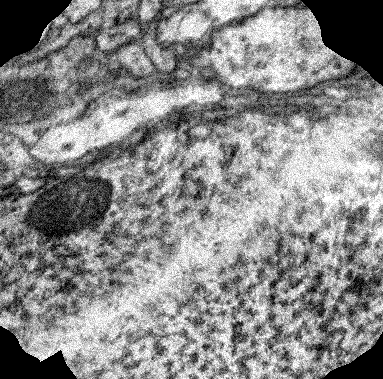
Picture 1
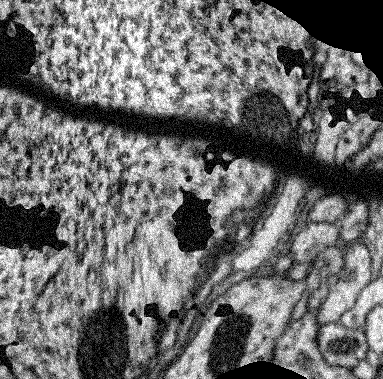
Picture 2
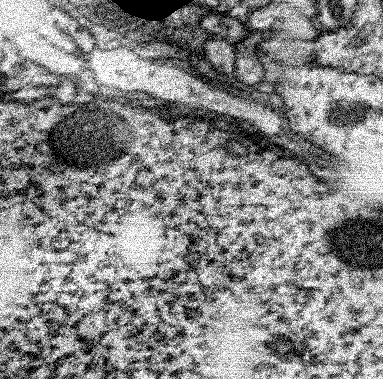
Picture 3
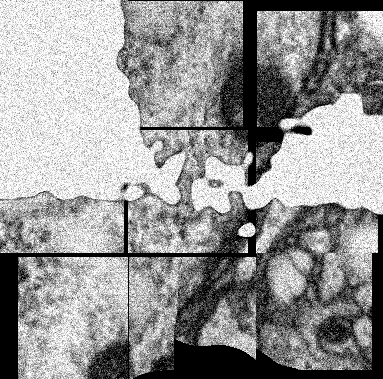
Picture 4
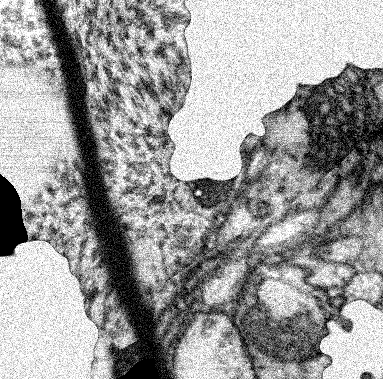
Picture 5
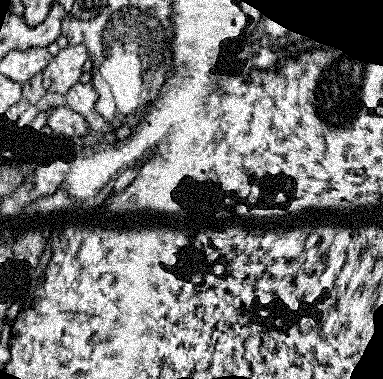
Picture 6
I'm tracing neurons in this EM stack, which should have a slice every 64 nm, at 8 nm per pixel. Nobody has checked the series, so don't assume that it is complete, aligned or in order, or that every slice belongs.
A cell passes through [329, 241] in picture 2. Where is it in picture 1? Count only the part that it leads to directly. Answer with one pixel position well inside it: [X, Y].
[164, 59]

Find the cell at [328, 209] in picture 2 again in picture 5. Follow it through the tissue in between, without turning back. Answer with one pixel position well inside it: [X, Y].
[343, 250]

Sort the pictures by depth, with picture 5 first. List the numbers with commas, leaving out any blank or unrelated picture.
5, 6, 4, 1, 3, 2

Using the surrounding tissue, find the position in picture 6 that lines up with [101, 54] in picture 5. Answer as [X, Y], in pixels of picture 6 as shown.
[182, 299]

